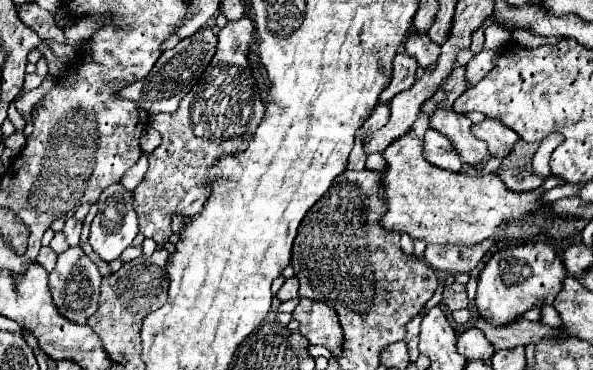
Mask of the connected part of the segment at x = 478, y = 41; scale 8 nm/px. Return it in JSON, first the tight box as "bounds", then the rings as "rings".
{"bounds":[471,16,493,54],"rings":[[[489,16],[489,18],[479,26],[479,30],[473,34],[473,44],[471,44],[471,52],[473,52],[473,54],[475,54],[475,52],[479,52],[479,50],[483,48],[485,40],[484,32],[489,24],[491,24],[491,20],[493,20],[493,16]]]}

